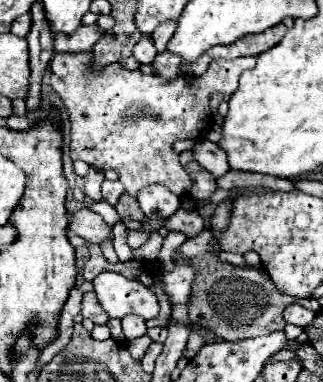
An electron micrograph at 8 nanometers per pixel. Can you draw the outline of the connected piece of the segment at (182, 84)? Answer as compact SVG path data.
M56 53L50 63L50 85L62 99L68 119L70 119L70 157L90 163L102 171L114 169L126 191L136 197L140 189L148 185L164 185L176 195L186 195L192 189L192 179L186 169L178 161L178 153L174 151L174 141L178 139L198 139L208 121L210 121L210 105L208 97L214 91L234 93L238 87L238 77L246 69L256 67L256 57L240 57L240 59L214 59L208 71L200 77L178 77L172 83L166 83L158 75L144 75L140 71L122 69L118 63L104 67L98 75L88 69L88 61L92 61L92 53Z

